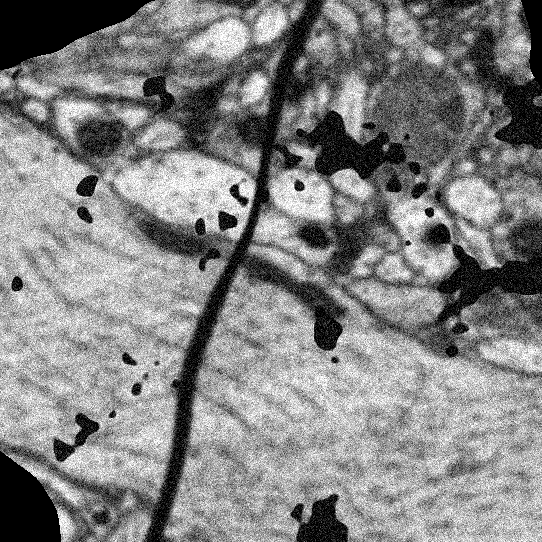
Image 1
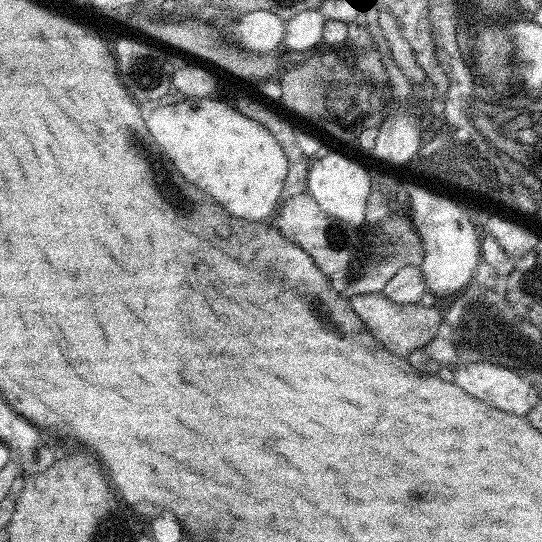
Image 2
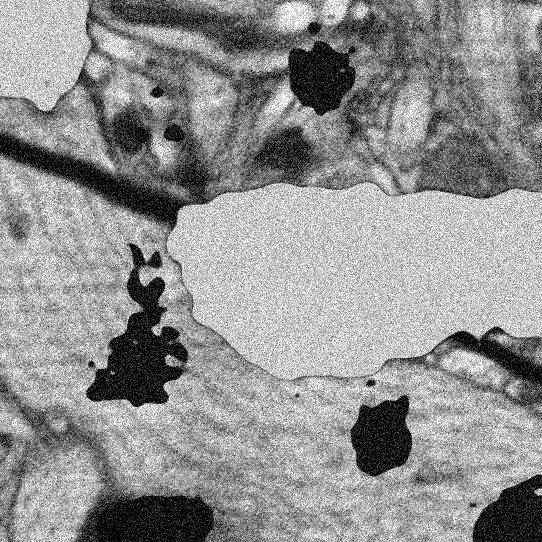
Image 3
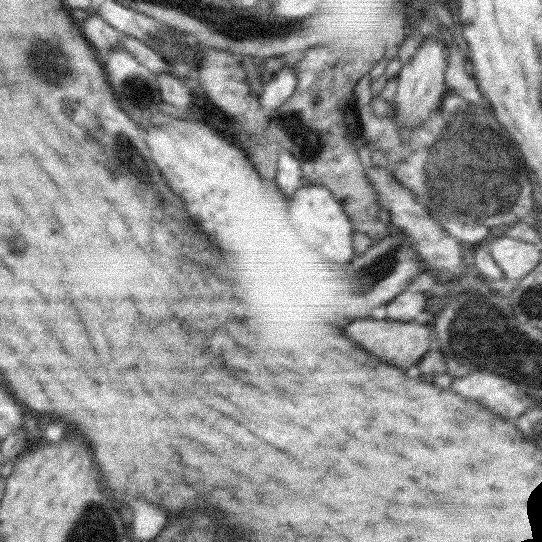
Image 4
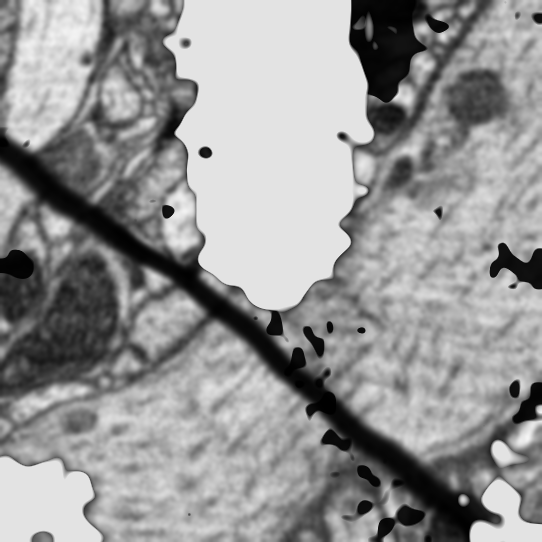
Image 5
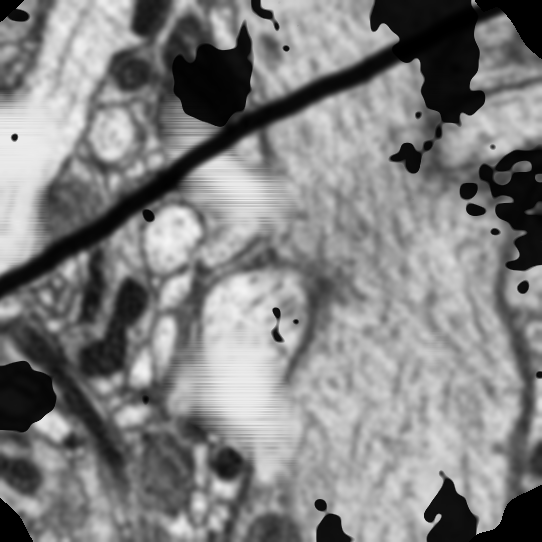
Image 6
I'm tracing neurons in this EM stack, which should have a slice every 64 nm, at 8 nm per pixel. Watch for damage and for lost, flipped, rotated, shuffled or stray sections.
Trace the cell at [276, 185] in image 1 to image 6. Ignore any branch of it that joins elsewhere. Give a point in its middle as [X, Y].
[173, 233]

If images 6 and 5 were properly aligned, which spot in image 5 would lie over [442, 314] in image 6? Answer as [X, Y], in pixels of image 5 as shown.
[418, 381]

